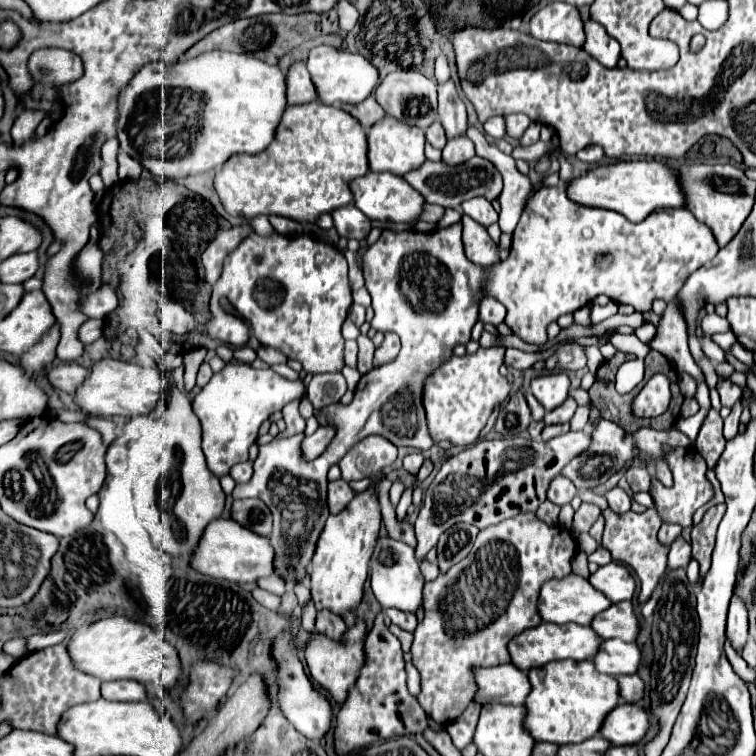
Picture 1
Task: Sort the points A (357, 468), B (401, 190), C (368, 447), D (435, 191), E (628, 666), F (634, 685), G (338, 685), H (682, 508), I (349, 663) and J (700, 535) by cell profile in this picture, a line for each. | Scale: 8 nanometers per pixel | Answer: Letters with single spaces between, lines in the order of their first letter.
A C
B
D
E
F
G I
H
J

